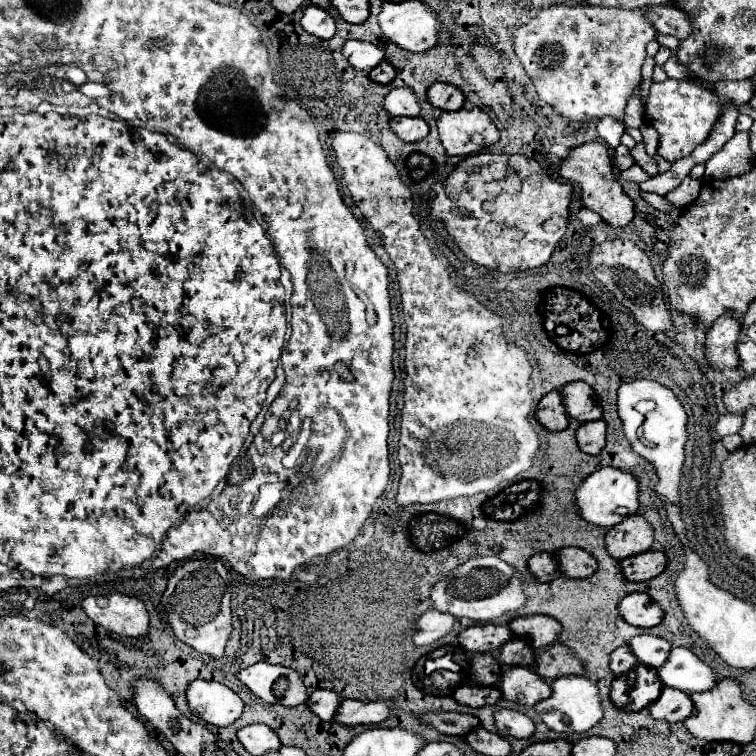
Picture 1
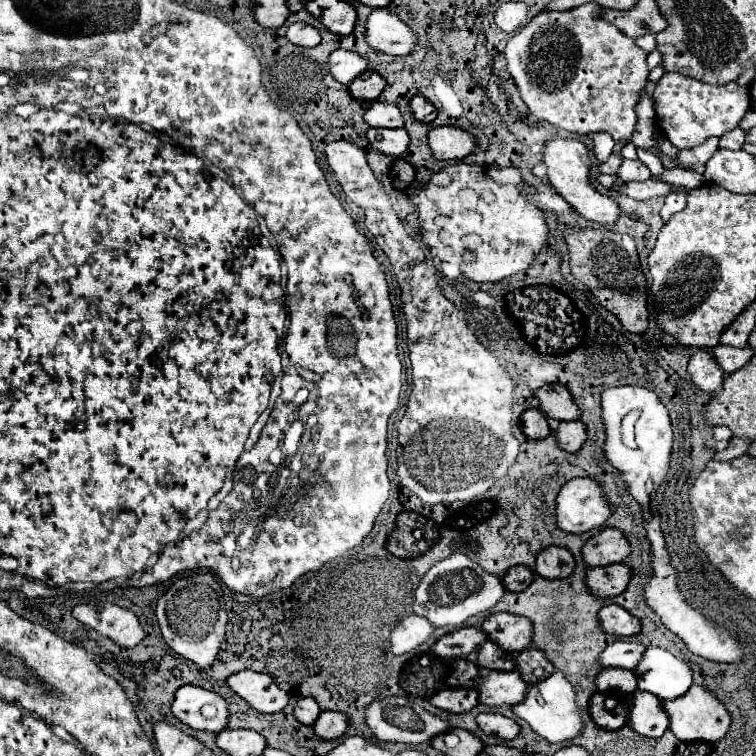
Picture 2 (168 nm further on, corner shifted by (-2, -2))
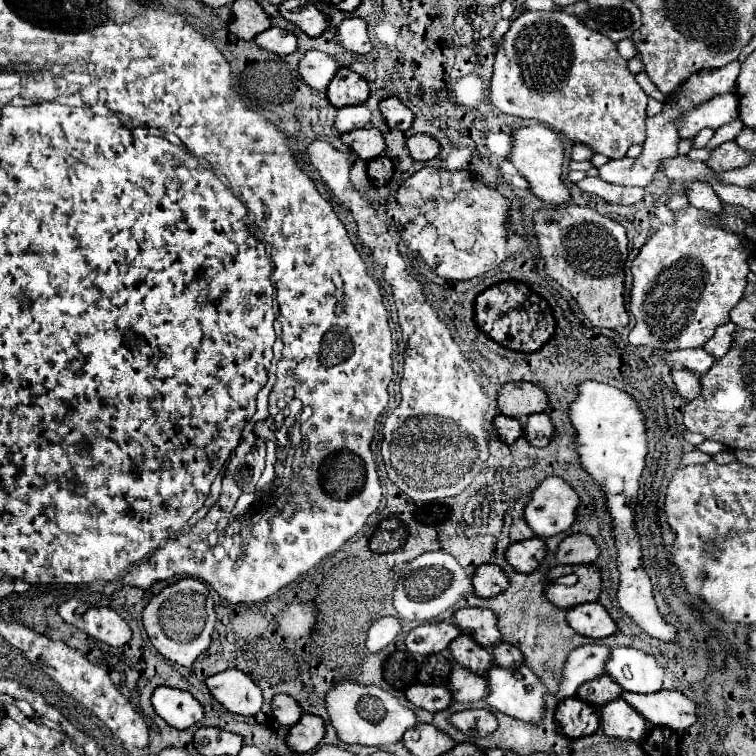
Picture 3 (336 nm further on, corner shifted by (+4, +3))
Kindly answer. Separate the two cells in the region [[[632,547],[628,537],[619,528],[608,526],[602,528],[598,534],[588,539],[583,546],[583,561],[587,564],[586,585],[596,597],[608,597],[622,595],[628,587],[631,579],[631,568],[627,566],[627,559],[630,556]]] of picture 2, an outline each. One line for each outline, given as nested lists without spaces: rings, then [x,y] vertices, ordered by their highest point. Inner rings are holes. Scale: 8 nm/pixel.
[[[608,526],[588,539],[583,546],[583,561],[587,567],[608,566],[626,562],[632,547],[628,537],[619,528]]]
[[[626,562],[608,566],[587,567],[586,585],[596,597],[622,595],[631,579],[631,568]]]

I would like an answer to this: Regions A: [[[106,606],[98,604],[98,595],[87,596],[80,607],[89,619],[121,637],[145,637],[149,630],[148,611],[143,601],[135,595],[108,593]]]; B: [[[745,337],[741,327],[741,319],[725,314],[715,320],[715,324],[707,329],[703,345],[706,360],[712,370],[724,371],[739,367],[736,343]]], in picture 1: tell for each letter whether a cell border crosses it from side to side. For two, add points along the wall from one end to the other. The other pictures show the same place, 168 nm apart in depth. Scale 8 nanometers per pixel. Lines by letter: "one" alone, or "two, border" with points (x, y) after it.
A: one
B: one

